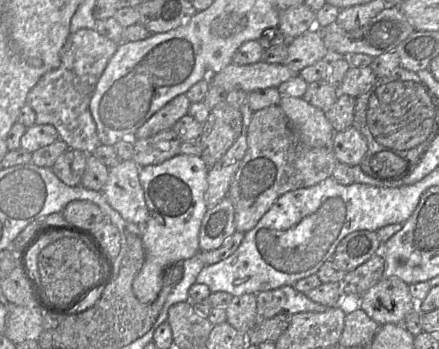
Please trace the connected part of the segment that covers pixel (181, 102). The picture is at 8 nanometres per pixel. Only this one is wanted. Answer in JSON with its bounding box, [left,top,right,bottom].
[135,94,190,138]

